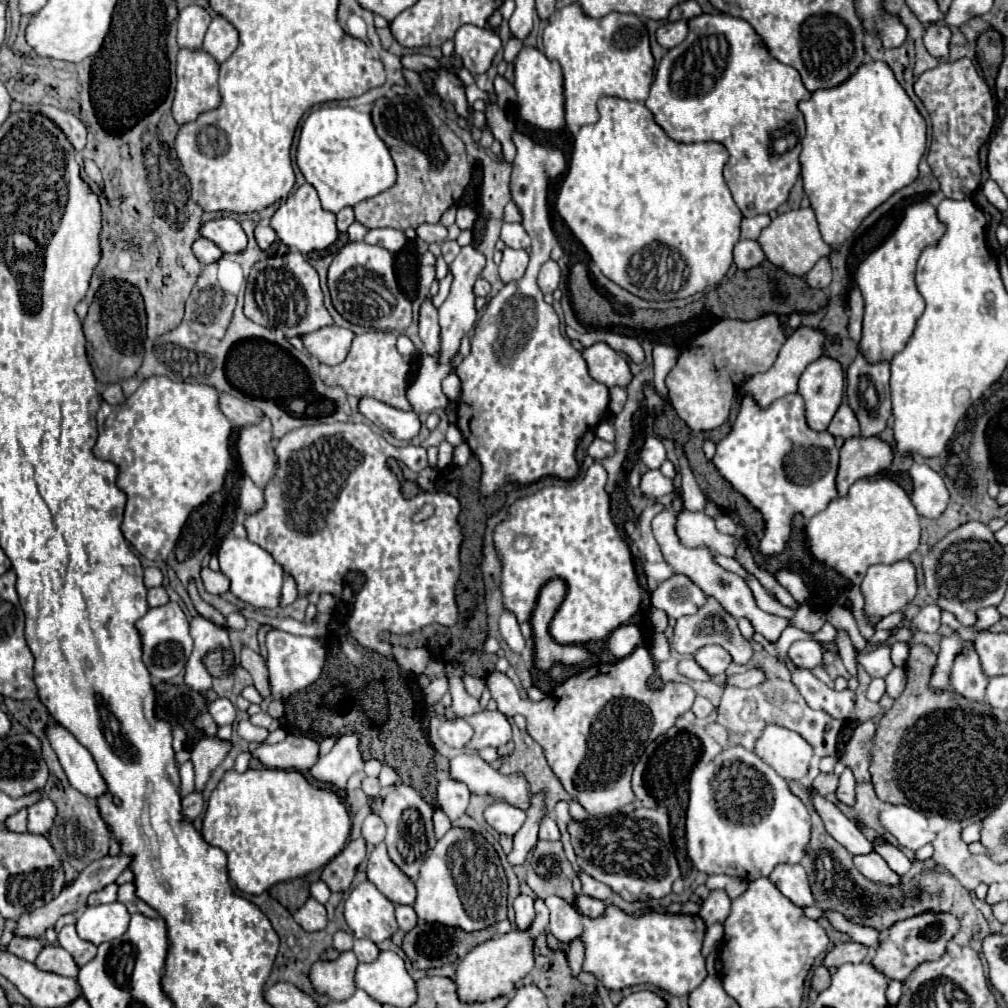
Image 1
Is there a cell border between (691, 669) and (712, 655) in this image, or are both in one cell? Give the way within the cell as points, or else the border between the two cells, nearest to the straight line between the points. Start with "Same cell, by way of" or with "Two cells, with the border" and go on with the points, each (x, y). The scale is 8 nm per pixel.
Two cells, with the border (693, 657), (697, 664), (712, 677)

